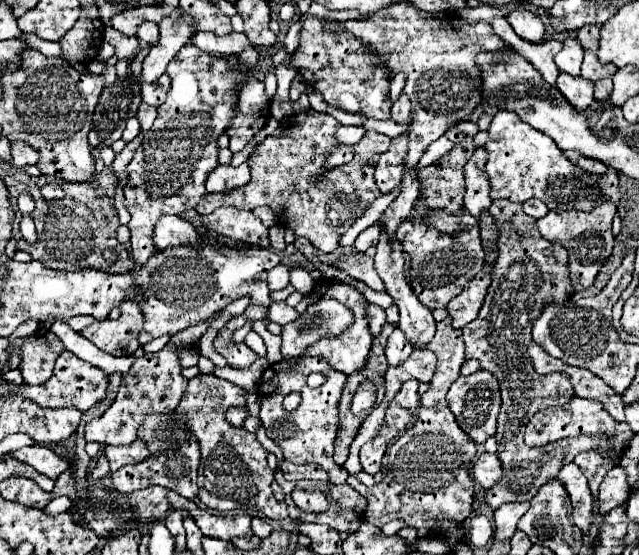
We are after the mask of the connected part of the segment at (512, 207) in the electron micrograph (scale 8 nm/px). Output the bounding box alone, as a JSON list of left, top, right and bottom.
[464,198,620,510]

